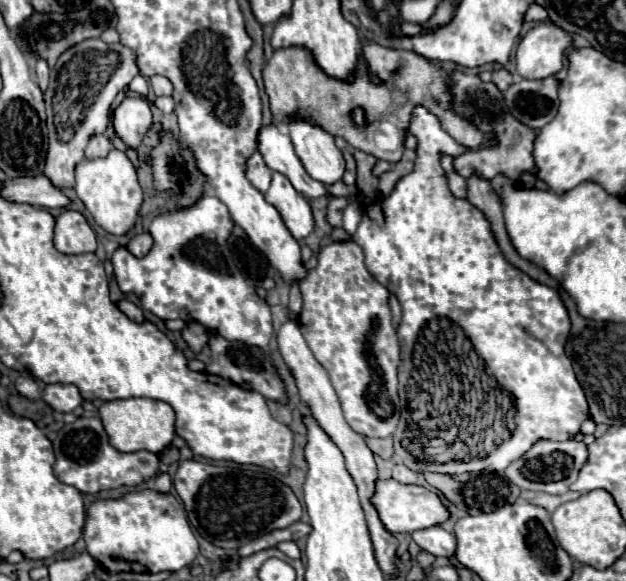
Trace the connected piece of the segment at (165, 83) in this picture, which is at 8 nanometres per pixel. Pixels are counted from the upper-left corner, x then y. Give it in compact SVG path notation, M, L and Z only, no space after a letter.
M151 76L149 80L151 80L151 86L153 86L157 96L171 96L173 86L171 86L171 82L165 76Z

